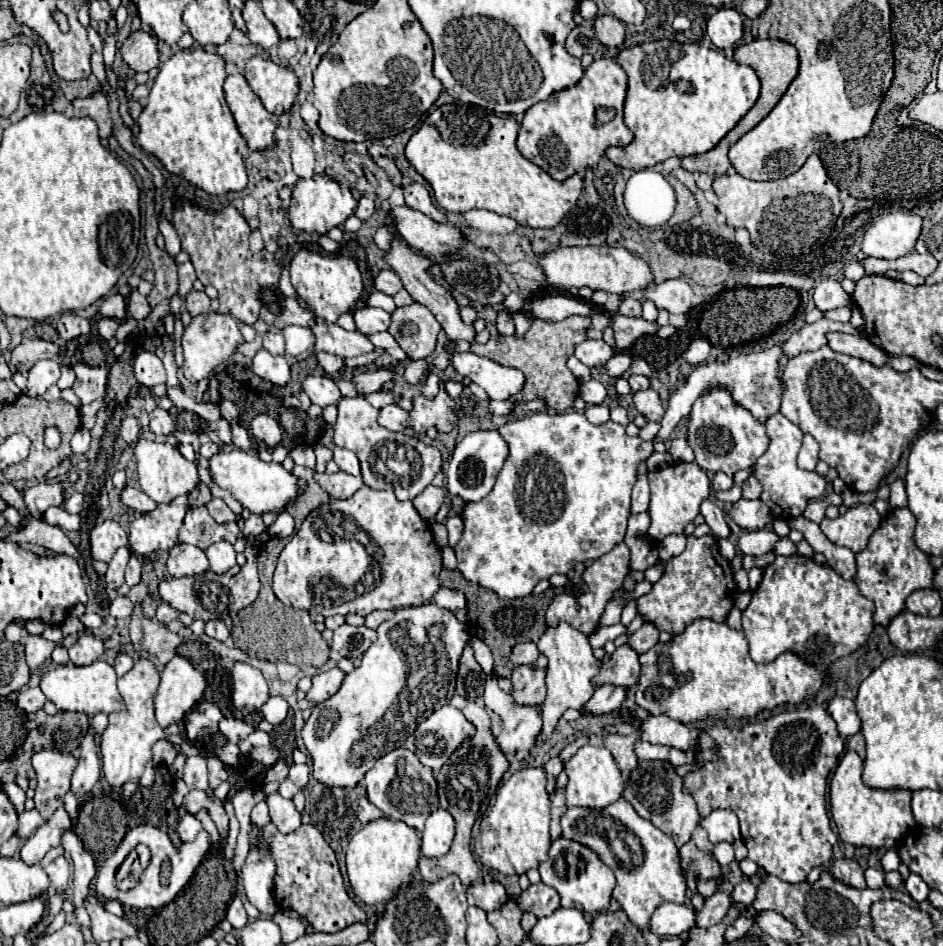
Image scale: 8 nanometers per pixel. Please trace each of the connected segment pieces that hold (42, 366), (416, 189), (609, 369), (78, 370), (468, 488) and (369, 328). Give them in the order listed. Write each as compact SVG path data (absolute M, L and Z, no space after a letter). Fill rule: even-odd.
M39 360L29 370L29 384L27 384L29 396L45 392L51 384L57 384L59 376L61 376L61 372L59 372L59 364L55 360Z
M411 182L409 186L403 188L403 192L405 192L405 204L409 204L413 210L423 212L425 216L429 216L429 218L433 218L437 222L447 222L445 214L433 204L431 194L429 194L429 190L423 184Z
M617 352L615 356L611 356L601 368L609 374L609 376L623 376L631 366L631 356Z
M75 364L73 370L77 374L73 382L73 392L81 400L81 406L91 404L93 400L99 400L105 396L107 368L91 368L87 364Z
M497 430L491 432L469 432L453 450L449 466L447 466L447 480L445 486L451 496L459 496L463 502L481 502L493 488L495 478L509 456L507 442L499 436Z
M365 306L365 308L355 312L355 324L357 324L357 330L361 334L383 332L383 330L389 328L389 320L391 320L391 314L385 312L383 308Z

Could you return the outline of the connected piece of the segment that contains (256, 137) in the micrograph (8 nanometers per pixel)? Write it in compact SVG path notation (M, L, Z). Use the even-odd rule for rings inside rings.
M241 74L227 76L223 90L229 110L233 112L237 128L247 146L251 150L273 148L277 122L273 122L273 114L265 110L259 96L249 88L247 80Z

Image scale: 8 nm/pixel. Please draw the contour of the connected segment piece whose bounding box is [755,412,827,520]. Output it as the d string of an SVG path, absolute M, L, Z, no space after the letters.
M781 412L773 414L767 420L767 436L769 436L769 450L757 460L757 468L755 468L755 478L763 484L763 494L761 500L769 506L773 518L779 520L791 520L803 514L805 506L809 500L817 500L823 496L825 486L827 486L827 478L807 470L801 470L795 462L795 444L801 444L801 430L789 422Z

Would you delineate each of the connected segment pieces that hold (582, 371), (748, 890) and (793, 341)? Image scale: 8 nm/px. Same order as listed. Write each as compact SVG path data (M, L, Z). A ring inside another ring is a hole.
M571 356L571 358L567 360L567 366L569 366L569 370L571 370L577 378L581 378L581 380L589 380L589 378L591 378L591 376L589 376L589 374L591 374L589 368L587 368L585 364L581 364L575 356Z
M745 878L745 880L741 880L739 884L733 886L731 898L733 898L733 902L739 902L739 904L749 906L755 900L755 894L757 894L757 888L753 886L753 882L749 878Z
M821 318L815 324L807 324L803 326L799 332L791 334L791 338L783 344L783 354L787 354L789 358L807 352L807 350L817 350L821 346L827 344L825 334L831 330L839 330L839 332L849 332L849 334L857 334L857 328L853 328L851 324L841 324L841 322L833 322L827 318Z

